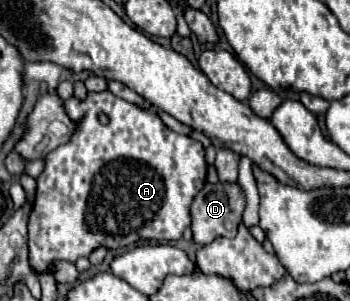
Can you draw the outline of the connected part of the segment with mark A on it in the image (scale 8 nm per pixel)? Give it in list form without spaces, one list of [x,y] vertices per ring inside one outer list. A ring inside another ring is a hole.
[[[109,90],[87,92],[85,100],[71,96],[63,100],[63,106],[71,120],[81,120],[81,128],[67,144],[45,156],[45,168],[37,178],[37,194],[28,221],[29,260],[33,270],[45,272],[55,260],[75,262],[81,256],[89,256],[97,246],[129,248],[151,240],[179,240],[191,224],[189,206],[193,196],[203,188],[207,176],[201,142],[169,130],[157,112],[117,98]],[[99,114],[105,114],[109,122],[101,124]]]

